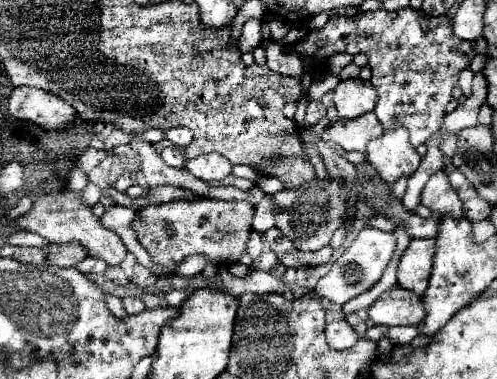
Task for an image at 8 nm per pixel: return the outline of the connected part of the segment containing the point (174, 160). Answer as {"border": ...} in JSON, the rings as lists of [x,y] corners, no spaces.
{"border":[[[166,148],[161,152],[161,157],[170,165],[170,167],[185,167],[186,160],[179,150]]]}

